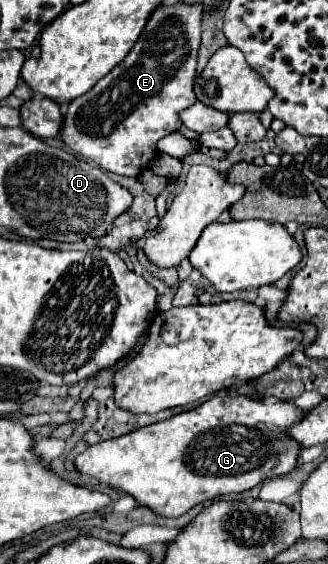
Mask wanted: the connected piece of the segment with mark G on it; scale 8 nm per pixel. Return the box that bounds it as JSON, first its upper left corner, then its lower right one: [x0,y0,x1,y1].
[76,395,304,517]

